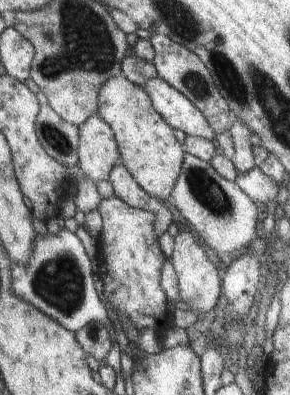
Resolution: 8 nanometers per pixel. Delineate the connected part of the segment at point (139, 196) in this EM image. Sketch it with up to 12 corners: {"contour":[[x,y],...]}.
{"contour":[[119,162],[110,172],[114,195],[153,214],[161,236],[173,216],[149,196]]}

